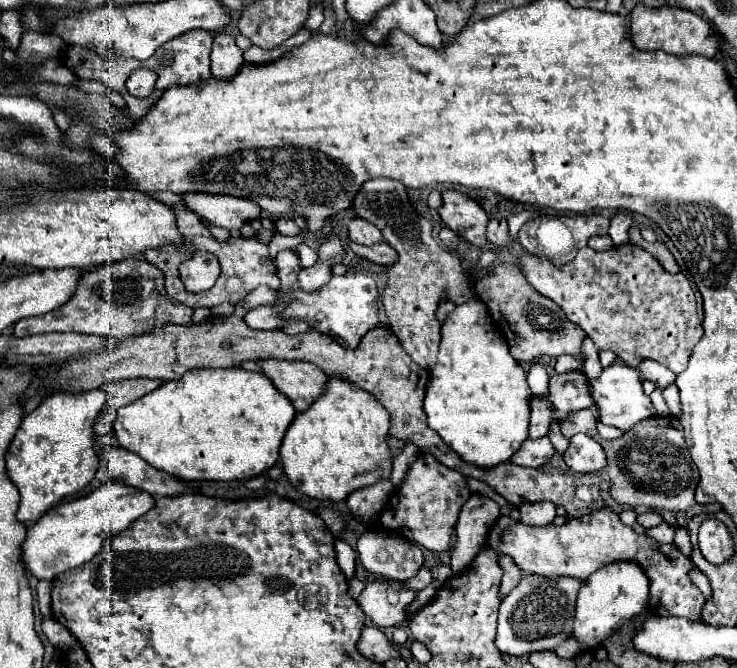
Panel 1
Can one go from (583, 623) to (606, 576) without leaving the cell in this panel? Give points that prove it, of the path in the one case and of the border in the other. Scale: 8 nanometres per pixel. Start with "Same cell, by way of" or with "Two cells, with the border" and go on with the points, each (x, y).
Same cell, by way of (588, 623)

